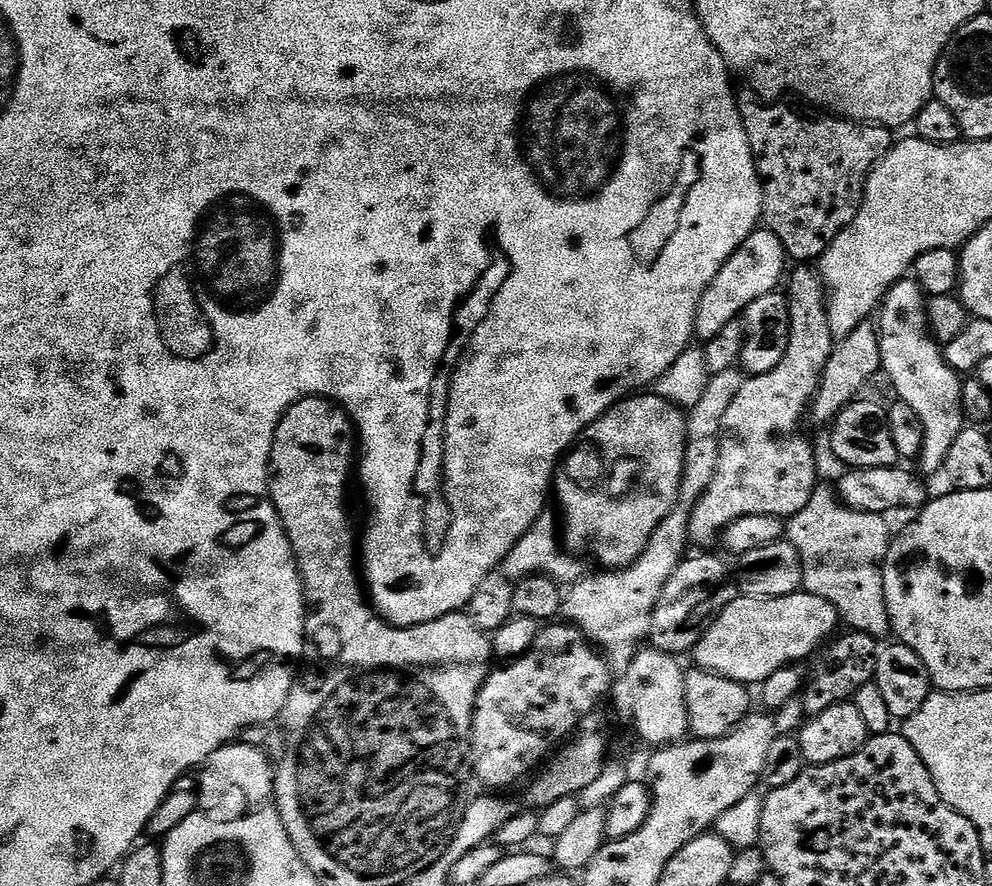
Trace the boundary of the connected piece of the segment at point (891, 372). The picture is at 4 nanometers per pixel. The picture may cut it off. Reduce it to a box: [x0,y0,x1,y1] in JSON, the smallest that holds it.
[878,278,966,473]

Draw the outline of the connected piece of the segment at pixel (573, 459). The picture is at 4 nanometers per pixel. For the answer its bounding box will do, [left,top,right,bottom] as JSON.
[554,394,688,570]

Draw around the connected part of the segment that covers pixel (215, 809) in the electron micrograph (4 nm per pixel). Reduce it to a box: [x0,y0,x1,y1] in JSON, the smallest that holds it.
[198,742,275,822]

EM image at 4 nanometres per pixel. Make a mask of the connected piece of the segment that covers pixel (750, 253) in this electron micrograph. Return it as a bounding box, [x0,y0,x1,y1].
[696,230,786,341]

